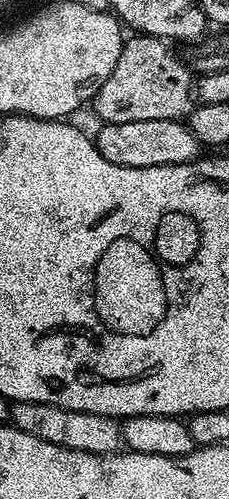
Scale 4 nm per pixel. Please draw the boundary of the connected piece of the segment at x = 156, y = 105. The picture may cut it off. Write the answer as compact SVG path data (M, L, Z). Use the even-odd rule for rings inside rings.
M133 34L122 43L119 62L107 77L107 82L99 86L93 95L91 108L97 111L98 121L106 124L115 122L151 122L152 120L181 120L188 117L195 107L195 76L188 63L172 52L166 41L156 36Z

